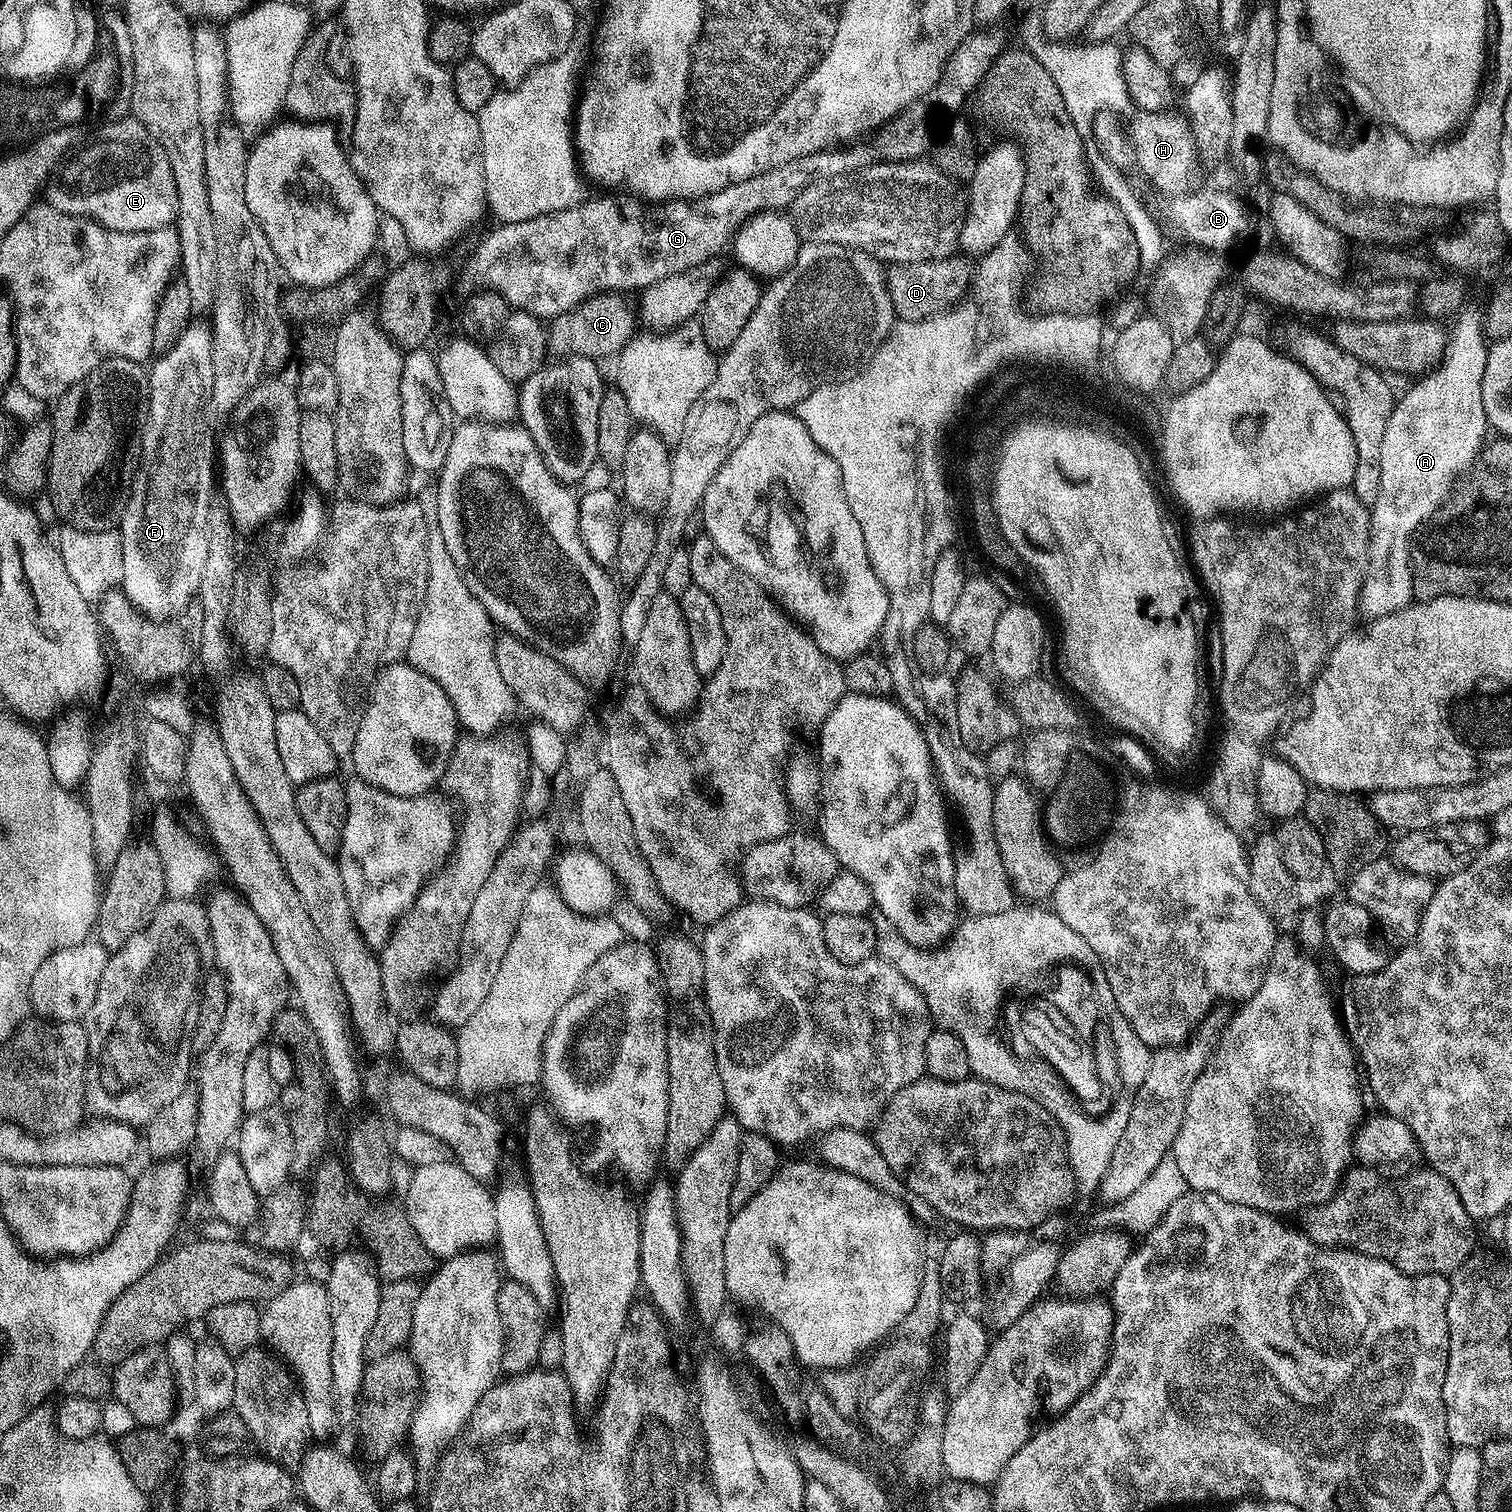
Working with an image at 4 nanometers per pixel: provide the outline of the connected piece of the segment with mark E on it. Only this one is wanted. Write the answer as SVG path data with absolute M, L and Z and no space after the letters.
M120 118L101 123L87 137L89 140L77 150L76 156L69 155L59 161L46 185L46 202L66 214L86 216L89 220L98 221L103 228L119 232L149 232L169 227L175 221L178 206L170 158L166 158L166 150L158 146L158 142L146 130L146 126L142 126L142 122L134 118L116 119Z

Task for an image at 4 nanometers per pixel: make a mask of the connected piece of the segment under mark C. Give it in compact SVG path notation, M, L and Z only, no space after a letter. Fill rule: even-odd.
M601 294L591 296L578 306L553 316L546 328L548 352L556 358L582 357L594 361L603 361L603 356L615 358L621 355L624 347L632 340L638 322L634 317L634 308L627 304L620 294Z

